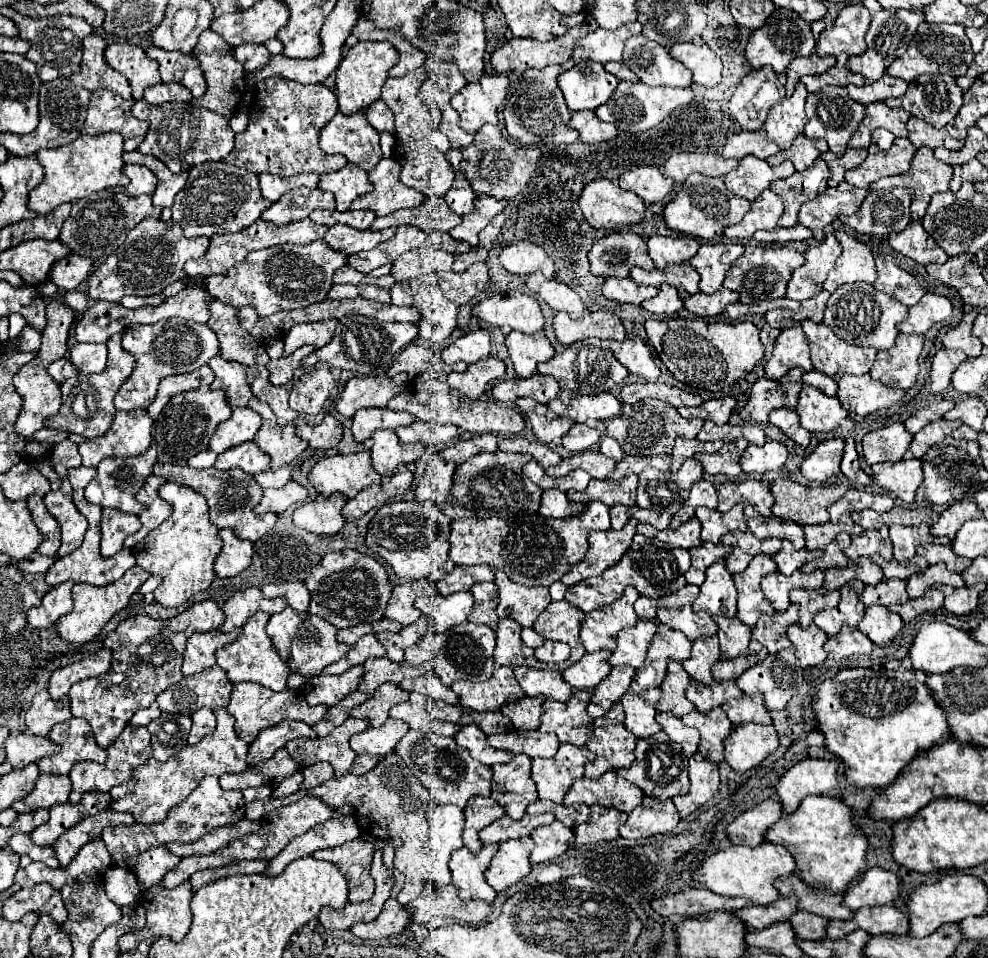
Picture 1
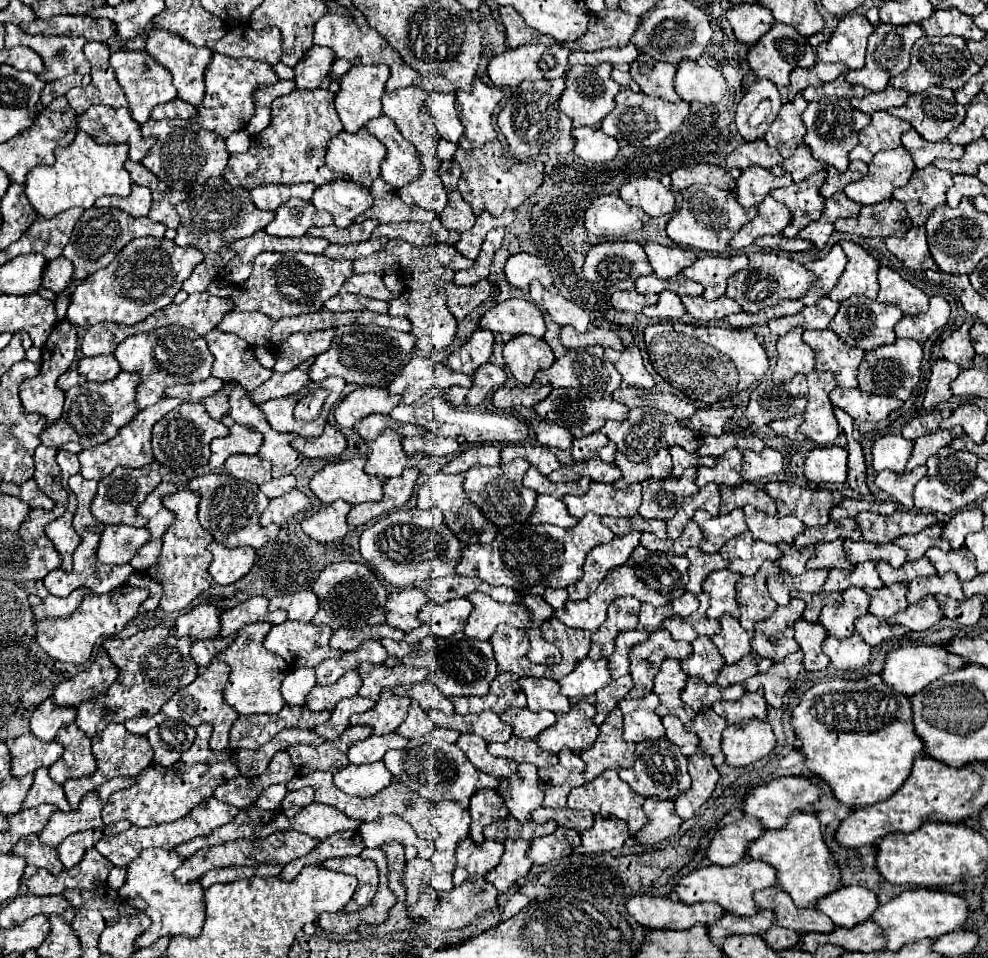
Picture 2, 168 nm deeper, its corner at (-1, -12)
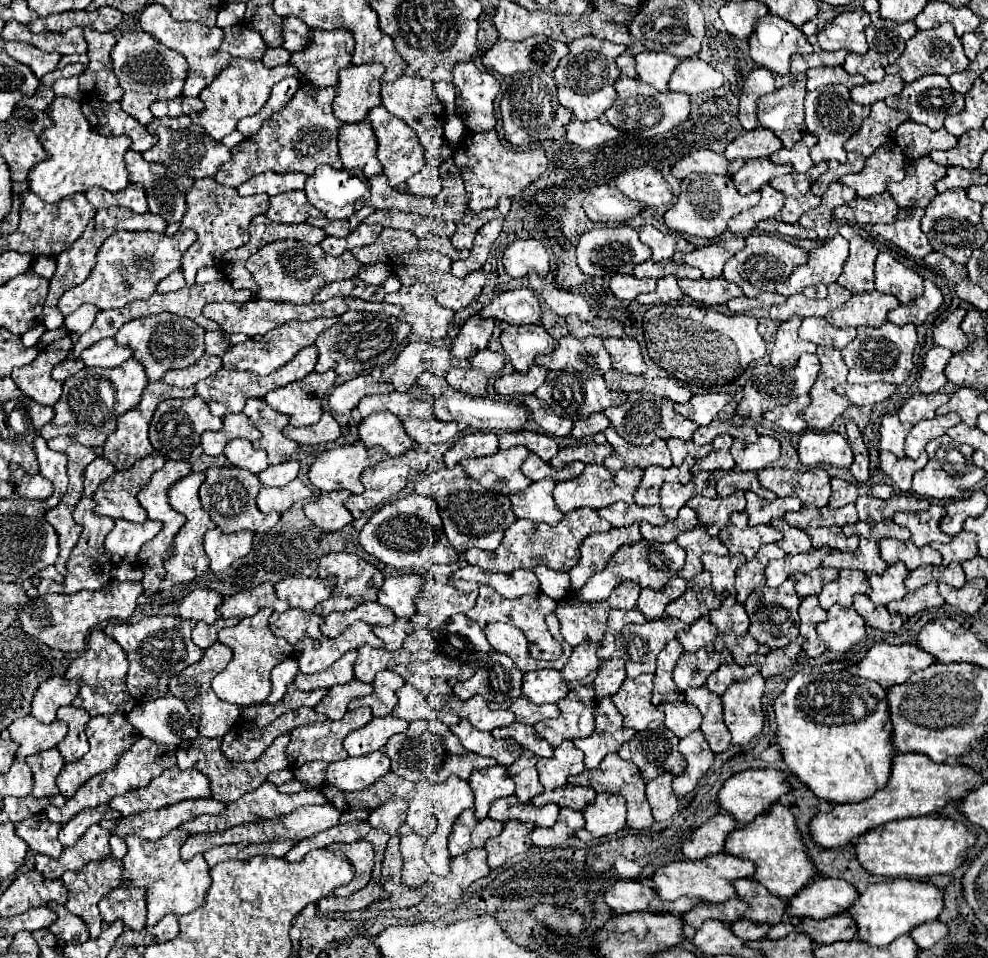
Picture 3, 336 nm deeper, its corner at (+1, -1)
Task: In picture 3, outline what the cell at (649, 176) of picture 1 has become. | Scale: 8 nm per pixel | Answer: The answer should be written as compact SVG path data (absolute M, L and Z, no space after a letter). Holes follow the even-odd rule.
M653 167L631 169L619 175L615 179L615 185L625 197L637 199L649 207L663 207L663 205L669 205L673 199L671 185L663 179L661 171Z

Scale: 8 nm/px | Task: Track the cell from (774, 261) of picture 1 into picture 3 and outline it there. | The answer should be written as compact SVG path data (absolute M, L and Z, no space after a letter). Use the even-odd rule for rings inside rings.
M749 235L745 241L747 241L745 249L739 251L737 255L733 255L725 263L723 277L727 281L731 281L731 283L737 283L747 297L757 297L761 293L775 291L775 287L779 283L785 283L789 279L789 275L793 273L795 267L807 263L807 253L801 247L789 243L789 241L781 239L781 237L773 237L773 235Z

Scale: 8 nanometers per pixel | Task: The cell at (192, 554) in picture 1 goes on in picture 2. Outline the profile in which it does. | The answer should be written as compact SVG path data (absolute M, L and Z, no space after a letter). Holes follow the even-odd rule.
M179 490L163 498L163 506L175 514L175 522L163 536L163 550L155 564L155 572L151 576L163 586L161 608L165 612L185 610L213 582L207 572L209 562L211 562L211 552L207 552L207 546L213 542L213 536L211 532L203 530L203 526L197 520L199 500L201 500L199 494L191 490Z

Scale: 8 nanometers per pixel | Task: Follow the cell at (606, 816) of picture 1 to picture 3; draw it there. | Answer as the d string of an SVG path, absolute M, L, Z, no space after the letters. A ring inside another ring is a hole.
M599 793L593 805L583 811L583 817L587 823L581 831L575 833L577 837L603 837L617 833L625 827L627 819L625 799L613 793Z

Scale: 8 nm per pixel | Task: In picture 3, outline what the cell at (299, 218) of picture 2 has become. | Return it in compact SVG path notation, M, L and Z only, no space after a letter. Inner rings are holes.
M285 191L271 197L271 205L265 215L275 223L303 223L309 217L325 217L325 213L307 201L305 191Z

